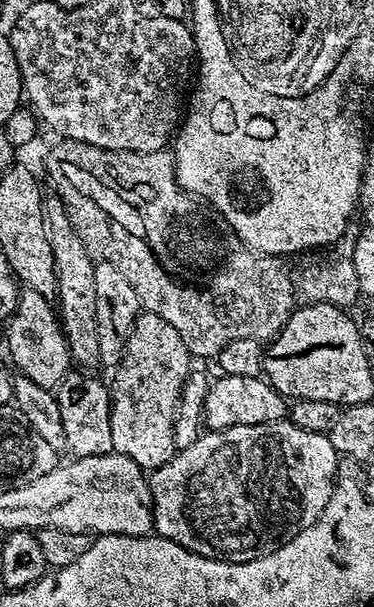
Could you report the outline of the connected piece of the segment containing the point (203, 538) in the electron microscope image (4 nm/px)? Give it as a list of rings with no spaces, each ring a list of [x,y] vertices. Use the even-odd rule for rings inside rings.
[[[286,418],[273,420],[271,424],[241,424],[240,426],[232,426],[231,428],[203,431],[198,440],[192,442],[192,446],[175,451],[172,459],[164,462],[162,466],[153,469],[149,473],[151,502],[154,507],[153,531],[159,536],[163,536],[180,546],[184,546],[184,550],[192,550],[204,558],[212,558],[213,560],[248,562],[261,556],[267,556],[276,550],[280,550],[280,546],[292,542],[292,538],[296,538],[296,534],[300,534],[300,530],[312,526],[312,522],[316,522],[316,518],[320,518],[324,506],[328,506],[328,502],[334,493],[334,485],[338,479],[339,467],[339,454],[332,446],[327,433],[304,430],[300,426],[291,424],[289,419]]]

